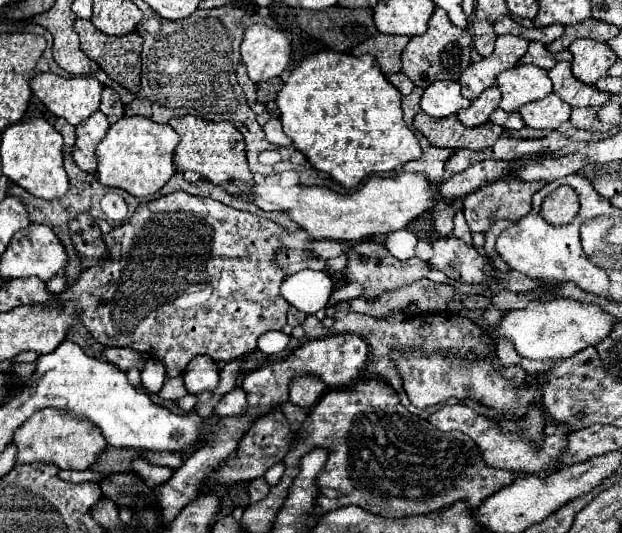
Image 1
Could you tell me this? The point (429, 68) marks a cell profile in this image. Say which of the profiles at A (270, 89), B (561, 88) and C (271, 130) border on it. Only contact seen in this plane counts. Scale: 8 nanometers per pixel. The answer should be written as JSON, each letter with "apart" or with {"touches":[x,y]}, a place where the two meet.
{"A":"apart","B":"apart","C":"apart"}

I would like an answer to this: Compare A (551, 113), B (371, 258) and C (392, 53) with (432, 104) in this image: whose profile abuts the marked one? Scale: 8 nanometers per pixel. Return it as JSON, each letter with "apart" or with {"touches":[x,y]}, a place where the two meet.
{"A":"apart","B":"apart","C":"apart"}

